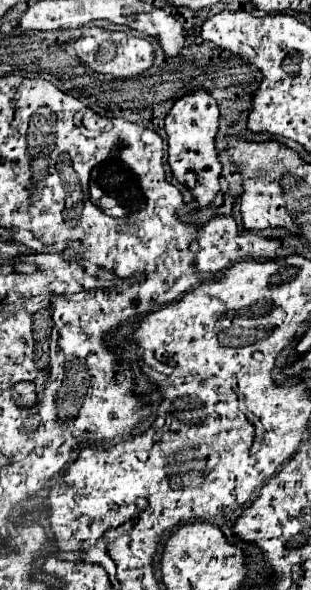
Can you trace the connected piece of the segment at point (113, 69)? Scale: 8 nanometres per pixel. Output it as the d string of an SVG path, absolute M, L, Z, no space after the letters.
M88 27L84 35L74 43L76 55L96 73L108 73L114 77L140 75L154 63L154 51L150 41L130 35L128 31L104 31L100 27Z

